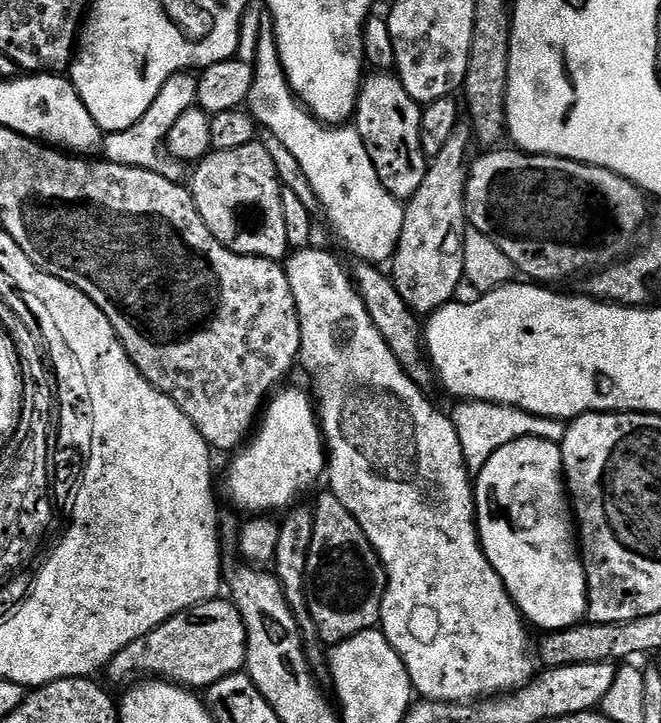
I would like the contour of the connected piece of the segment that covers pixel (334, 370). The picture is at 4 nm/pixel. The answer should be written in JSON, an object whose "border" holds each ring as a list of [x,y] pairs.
{"border":[[[309,246],[293,251],[284,264],[284,273],[288,276],[290,290],[294,294],[294,302],[298,310],[300,323],[300,354],[299,363],[304,364],[306,371],[312,375],[316,383],[314,400],[318,405],[318,419],[320,430],[324,433],[324,447],[326,449],[326,484],[330,487],[331,495],[346,506],[346,510],[362,526],[370,546],[380,555],[384,563],[386,579],[384,581],[384,597],[380,607],[379,627],[384,637],[394,646],[398,658],[406,666],[410,674],[415,695],[424,700],[435,700],[437,704],[470,704],[485,698],[495,698],[501,694],[514,692],[518,688],[525,688],[531,684],[538,672],[538,664],[528,653],[528,632],[526,621],[520,615],[520,610],[512,600],[512,595],[498,578],[498,574],[490,566],[484,548],[480,545],[480,533],[476,531],[476,501],[474,499],[474,484],[470,473],[462,458],[462,444],[458,442],[458,434],[452,425],[451,415],[439,412],[425,393],[404,373],[404,367],[394,358],[390,346],[378,334],[370,314],[360,297],[360,291],[349,273],[328,252],[323,252],[317,246]]]}

